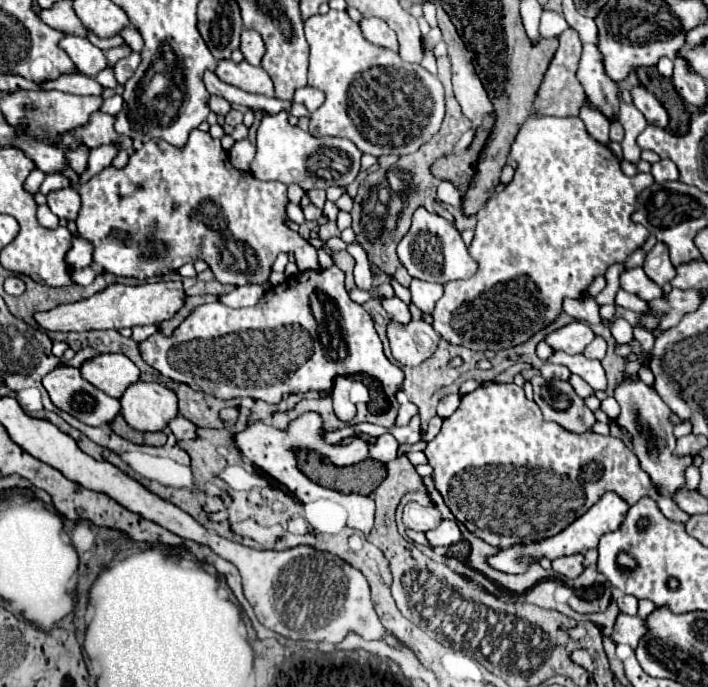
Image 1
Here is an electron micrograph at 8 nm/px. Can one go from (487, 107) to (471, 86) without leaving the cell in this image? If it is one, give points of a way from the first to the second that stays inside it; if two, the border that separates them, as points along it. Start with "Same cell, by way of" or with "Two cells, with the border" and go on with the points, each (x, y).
Same cell, by way of (477, 97)

